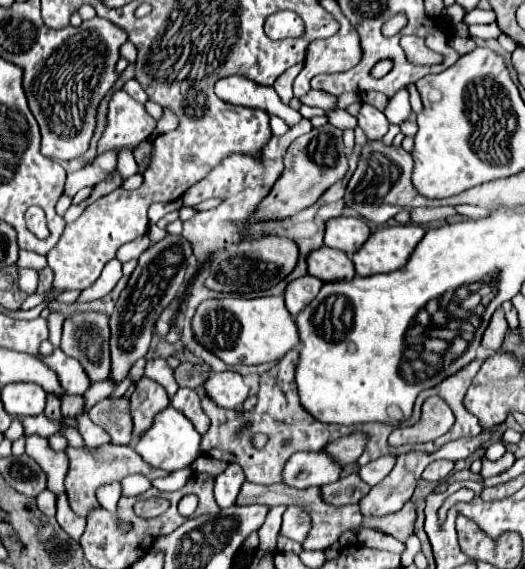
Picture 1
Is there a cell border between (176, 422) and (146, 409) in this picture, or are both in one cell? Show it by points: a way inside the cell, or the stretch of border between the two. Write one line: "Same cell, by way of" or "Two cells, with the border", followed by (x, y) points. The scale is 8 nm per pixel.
Two cells, with the border (133, 441), (137, 440), (149, 429), (153, 424), (155, 415), (159, 411), (170, 406)

